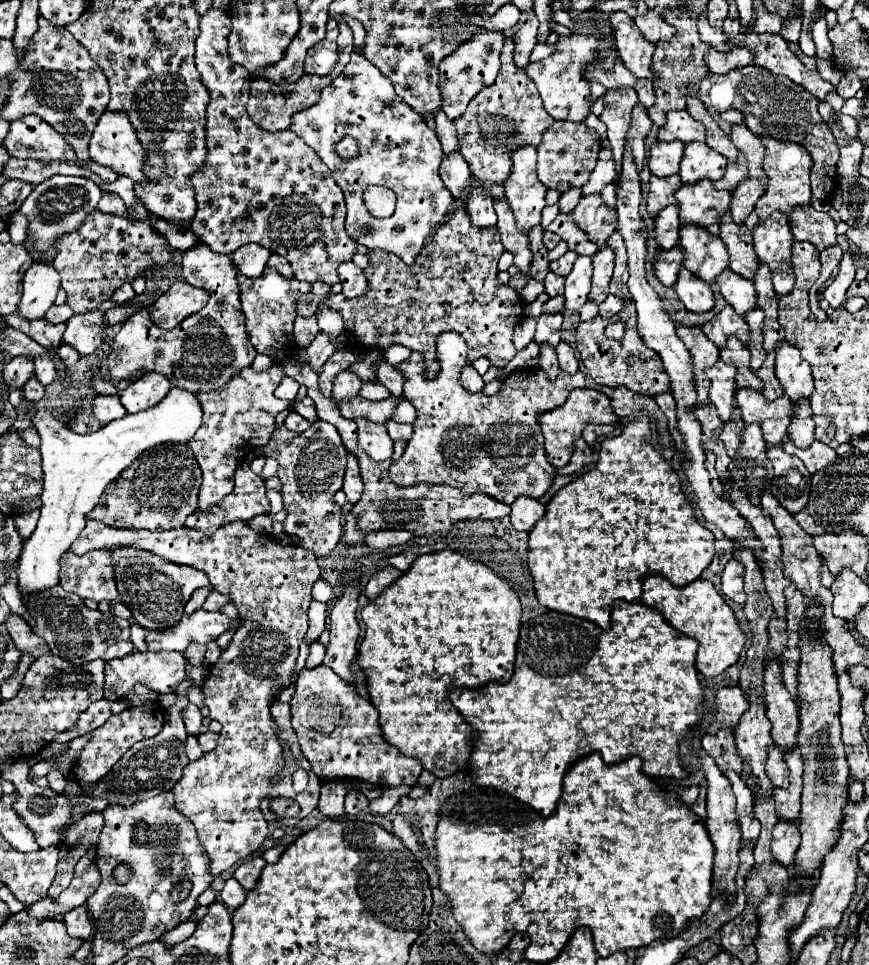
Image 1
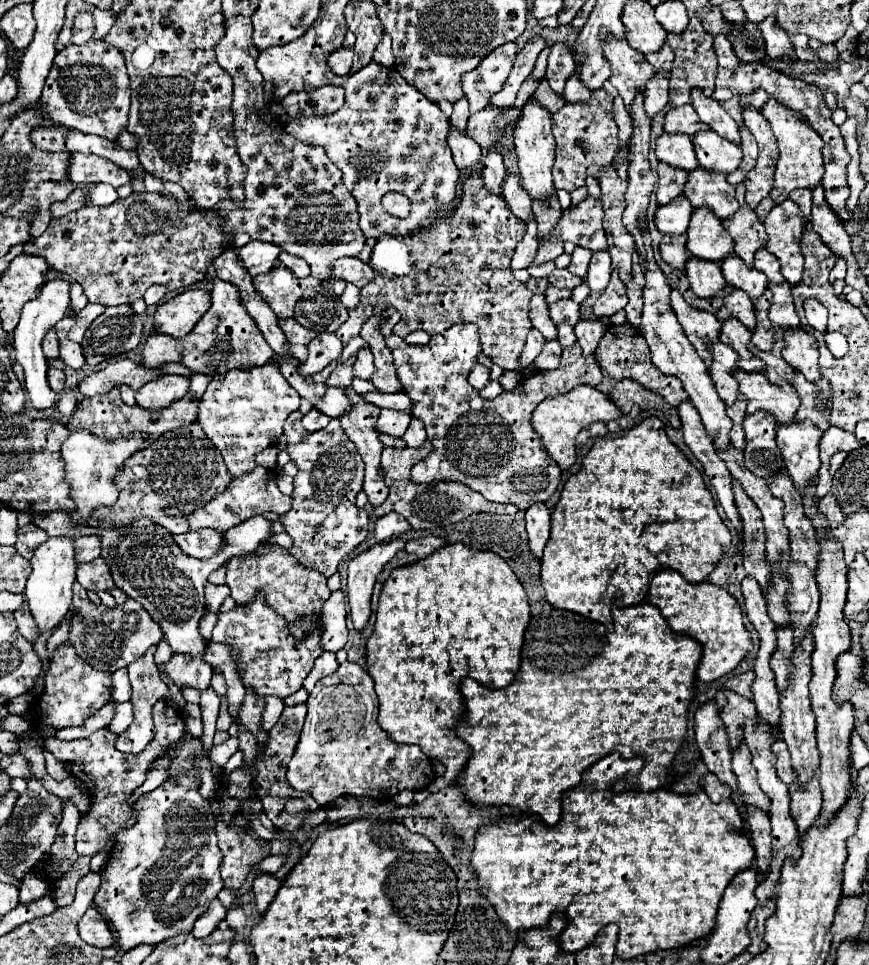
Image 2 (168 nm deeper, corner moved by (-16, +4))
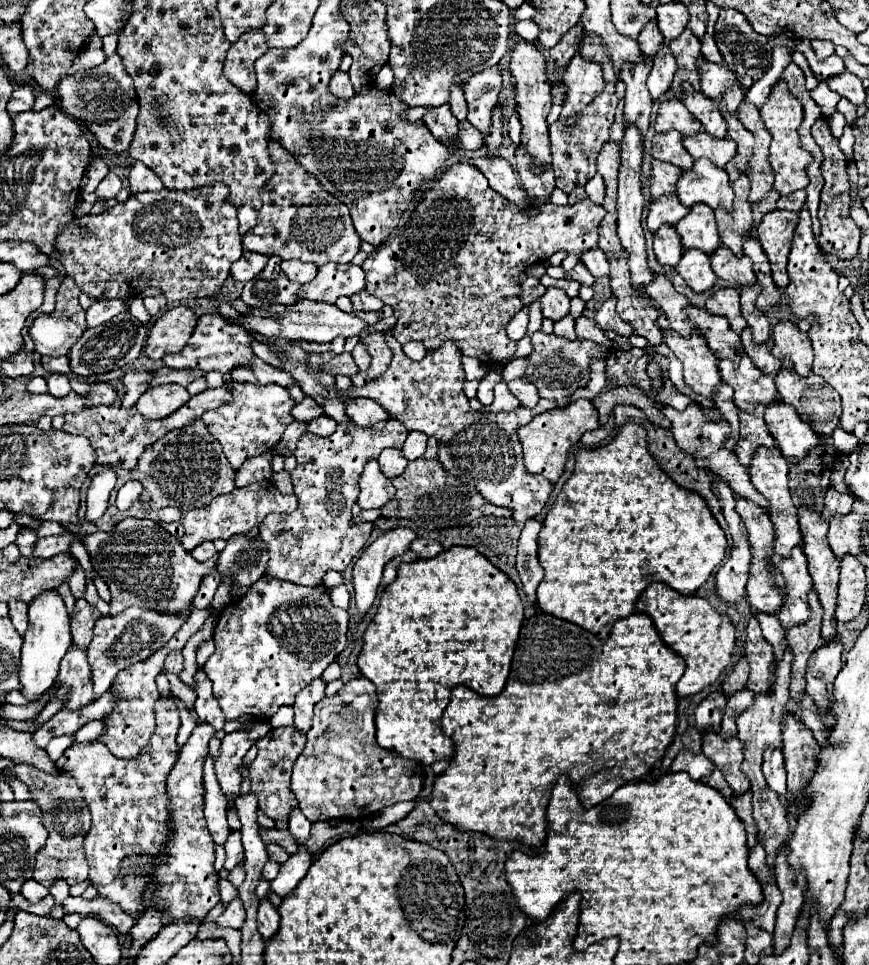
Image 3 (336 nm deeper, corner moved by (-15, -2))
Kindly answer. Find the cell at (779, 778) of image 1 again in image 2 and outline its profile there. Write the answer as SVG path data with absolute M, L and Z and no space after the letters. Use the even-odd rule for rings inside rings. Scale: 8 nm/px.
M776 740L772 744L772 752L776 754L776 774L780 780L784 780L784 784L792 784L796 782L796 772L792 768L792 762L790 762L790 754L788 754L788 748L782 740Z

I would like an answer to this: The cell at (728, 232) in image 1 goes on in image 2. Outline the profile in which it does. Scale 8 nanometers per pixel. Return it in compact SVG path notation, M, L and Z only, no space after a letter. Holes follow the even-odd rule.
M744 184L736 186L736 200L740 202L740 210L732 216L722 220L724 228L734 240L734 252L746 262L746 266L752 266L754 252L764 248L768 242L768 236L764 232L764 224L758 220L756 212L744 202Z

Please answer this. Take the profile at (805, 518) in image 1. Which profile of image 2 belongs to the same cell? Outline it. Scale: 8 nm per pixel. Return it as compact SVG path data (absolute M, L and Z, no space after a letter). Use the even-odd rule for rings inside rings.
M828 492L822 500L820 500L820 504L818 504L818 510L830 520L830 522L842 522L846 516L844 516L844 512L840 510L840 506L838 506L838 502L834 500L834 496Z

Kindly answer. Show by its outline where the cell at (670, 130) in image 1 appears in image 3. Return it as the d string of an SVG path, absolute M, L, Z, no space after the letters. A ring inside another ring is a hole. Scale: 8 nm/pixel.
M667 100L661 104L659 108L659 116L657 116L657 124L655 124L657 132L669 132L669 130L677 130L683 136L693 136L701 130L699 120L683 106L681 100Z

